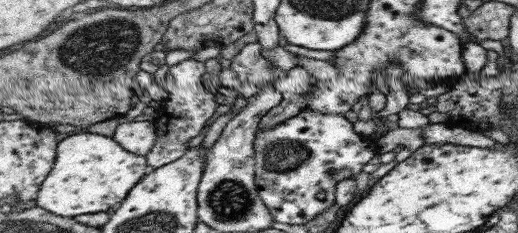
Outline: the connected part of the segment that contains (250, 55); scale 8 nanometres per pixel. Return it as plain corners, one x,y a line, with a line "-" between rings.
259,42
247,43
230,60
229,69
233,70
237,79
261,85
285,77
285,71
271,66
269,61
260,56
259,50

